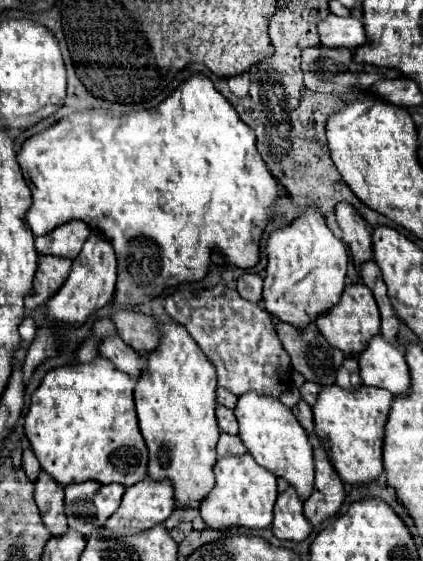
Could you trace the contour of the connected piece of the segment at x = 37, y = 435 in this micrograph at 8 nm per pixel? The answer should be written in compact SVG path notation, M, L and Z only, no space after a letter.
M95 358L89 364L61 366L45 374L41 386L31 396L31 408L25 416L25 434L31 442L41 468L61 486L95 480L101 484L137 484L147 476L147 446L137 426L133 390L137 380L117 370L107 358Z

